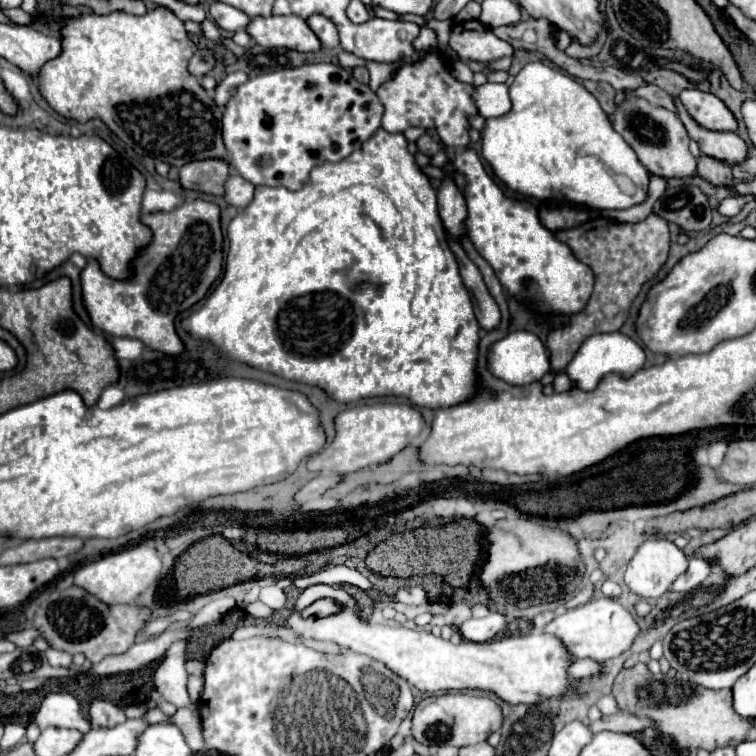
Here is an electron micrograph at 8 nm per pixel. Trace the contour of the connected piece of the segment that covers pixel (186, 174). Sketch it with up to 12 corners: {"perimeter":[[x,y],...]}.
{"perimeter":[[226,160],[180,168],[182,188],[224,196]]}

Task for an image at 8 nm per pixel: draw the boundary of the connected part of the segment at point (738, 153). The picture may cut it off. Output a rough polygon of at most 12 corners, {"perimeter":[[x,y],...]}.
{"perimeter":[[676,96],[680,122],[702,154],[744,162],[746,142],[734,132],[700,128]]}

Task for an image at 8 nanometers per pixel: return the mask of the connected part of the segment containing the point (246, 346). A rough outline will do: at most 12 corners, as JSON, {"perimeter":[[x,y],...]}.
{"perimeter":[[378,128],[256,186],[182,328],[338,402],[476,392],[436,190]]}

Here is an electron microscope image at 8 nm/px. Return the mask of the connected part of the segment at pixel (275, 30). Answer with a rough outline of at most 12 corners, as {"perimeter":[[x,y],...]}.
{"perimeter":[[254,16],[246,32],[264,48],[320,50],[298,16]]}

